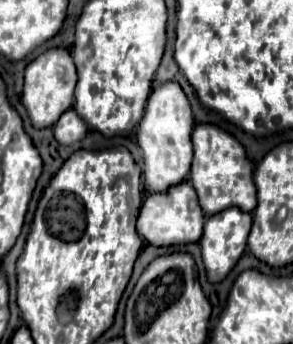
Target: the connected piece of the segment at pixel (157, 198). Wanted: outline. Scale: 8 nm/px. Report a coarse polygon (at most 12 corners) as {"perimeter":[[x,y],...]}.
{"perimeter":[[189,181],[151,193],[137,231],[149,245],[201,239],[205,213]]}

